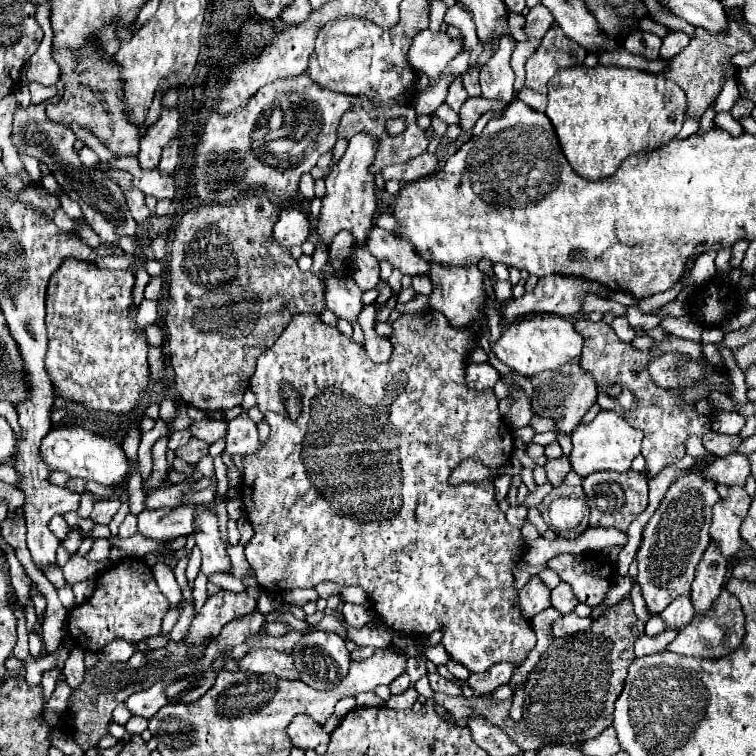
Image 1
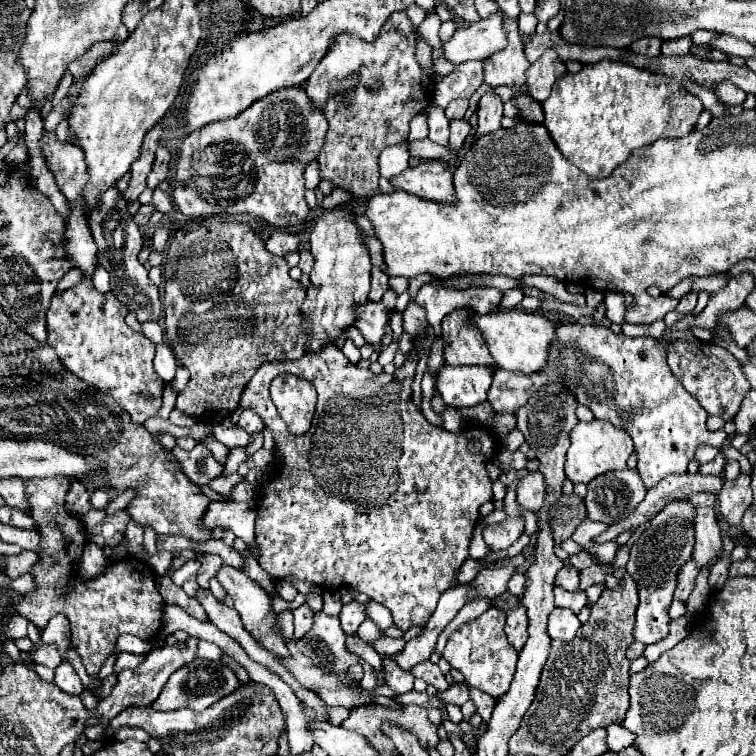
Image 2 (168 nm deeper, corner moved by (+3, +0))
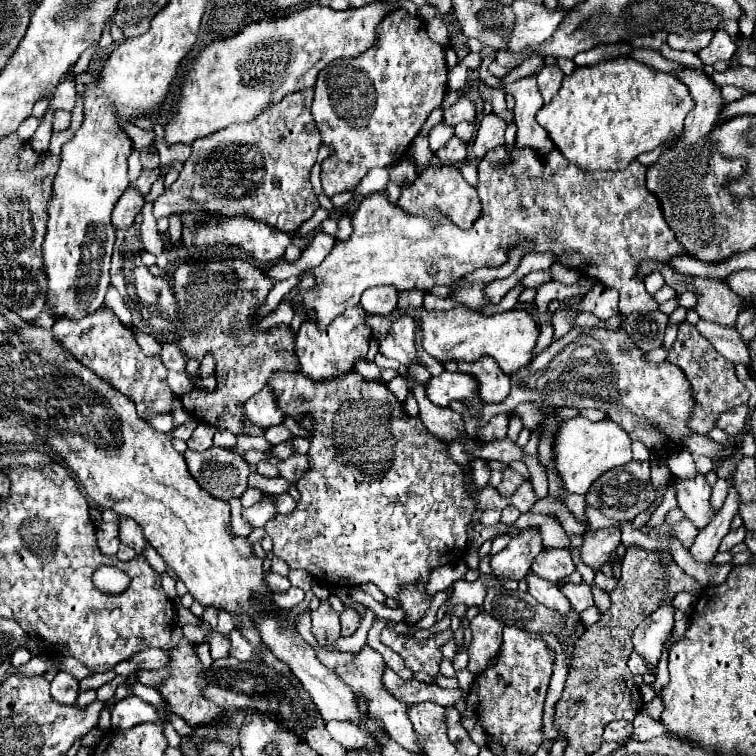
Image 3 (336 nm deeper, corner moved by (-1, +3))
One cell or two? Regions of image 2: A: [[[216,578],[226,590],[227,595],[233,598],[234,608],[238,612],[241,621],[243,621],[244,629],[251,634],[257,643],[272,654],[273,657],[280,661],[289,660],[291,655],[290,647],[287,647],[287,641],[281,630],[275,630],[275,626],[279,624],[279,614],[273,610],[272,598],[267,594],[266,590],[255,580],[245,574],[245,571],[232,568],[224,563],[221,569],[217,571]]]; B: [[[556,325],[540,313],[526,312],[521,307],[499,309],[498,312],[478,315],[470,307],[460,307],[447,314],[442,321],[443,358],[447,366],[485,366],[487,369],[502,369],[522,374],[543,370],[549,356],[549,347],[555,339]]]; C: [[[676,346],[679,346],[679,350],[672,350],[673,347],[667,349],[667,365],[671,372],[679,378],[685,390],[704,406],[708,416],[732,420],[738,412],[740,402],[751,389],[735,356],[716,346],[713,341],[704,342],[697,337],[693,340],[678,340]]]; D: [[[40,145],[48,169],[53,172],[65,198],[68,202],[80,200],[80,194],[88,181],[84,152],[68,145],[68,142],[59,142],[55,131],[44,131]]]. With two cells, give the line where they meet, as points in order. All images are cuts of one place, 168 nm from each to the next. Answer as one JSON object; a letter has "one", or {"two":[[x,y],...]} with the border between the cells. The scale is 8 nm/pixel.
{"A":"one","B":{"two":[[474,313],[469,318],[469,322],[481,334],[488,352],[498,368]]},"C":"one","D":"one"}

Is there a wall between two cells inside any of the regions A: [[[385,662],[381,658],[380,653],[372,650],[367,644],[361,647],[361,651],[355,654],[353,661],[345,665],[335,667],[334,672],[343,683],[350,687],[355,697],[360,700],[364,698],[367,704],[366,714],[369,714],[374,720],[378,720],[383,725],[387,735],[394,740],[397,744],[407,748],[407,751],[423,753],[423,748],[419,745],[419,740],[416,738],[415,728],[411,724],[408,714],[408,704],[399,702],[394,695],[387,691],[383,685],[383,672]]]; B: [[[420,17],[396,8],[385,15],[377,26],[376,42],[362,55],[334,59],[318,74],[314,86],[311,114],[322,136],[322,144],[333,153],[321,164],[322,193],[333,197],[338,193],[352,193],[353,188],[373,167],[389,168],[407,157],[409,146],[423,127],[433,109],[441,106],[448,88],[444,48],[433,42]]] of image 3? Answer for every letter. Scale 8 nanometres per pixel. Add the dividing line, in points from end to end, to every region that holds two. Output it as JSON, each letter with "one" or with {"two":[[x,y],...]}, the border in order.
{"A":"one","B":"one"}

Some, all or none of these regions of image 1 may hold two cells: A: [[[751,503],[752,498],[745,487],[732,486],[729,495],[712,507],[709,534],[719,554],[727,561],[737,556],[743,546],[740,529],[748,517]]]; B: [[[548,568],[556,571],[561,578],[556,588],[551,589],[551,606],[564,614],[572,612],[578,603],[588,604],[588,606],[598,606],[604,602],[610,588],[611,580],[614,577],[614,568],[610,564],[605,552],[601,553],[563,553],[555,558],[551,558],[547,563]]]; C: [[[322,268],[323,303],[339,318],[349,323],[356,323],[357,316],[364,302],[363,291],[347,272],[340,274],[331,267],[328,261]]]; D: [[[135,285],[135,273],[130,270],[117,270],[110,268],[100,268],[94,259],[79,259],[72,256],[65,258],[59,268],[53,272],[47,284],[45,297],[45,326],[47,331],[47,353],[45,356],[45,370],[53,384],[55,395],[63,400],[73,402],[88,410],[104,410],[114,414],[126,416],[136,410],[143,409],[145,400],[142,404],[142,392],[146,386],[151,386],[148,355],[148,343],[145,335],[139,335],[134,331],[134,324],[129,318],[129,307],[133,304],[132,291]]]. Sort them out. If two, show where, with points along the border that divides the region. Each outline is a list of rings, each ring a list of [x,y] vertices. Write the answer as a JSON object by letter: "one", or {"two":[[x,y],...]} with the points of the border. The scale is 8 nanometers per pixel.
{"A":"one","B":{"two":[[561,581],[563,580],[570,587],[574,596],[579,601]]},"C":"one","D":"one"}

